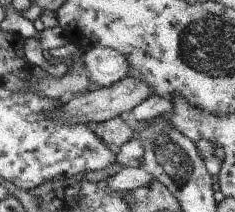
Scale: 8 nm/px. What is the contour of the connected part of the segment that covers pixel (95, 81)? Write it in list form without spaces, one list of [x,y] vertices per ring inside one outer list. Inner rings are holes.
[[[94,46],[81,56],[94,88],[109,86],[127,76],[127,60],[113,48]]]

